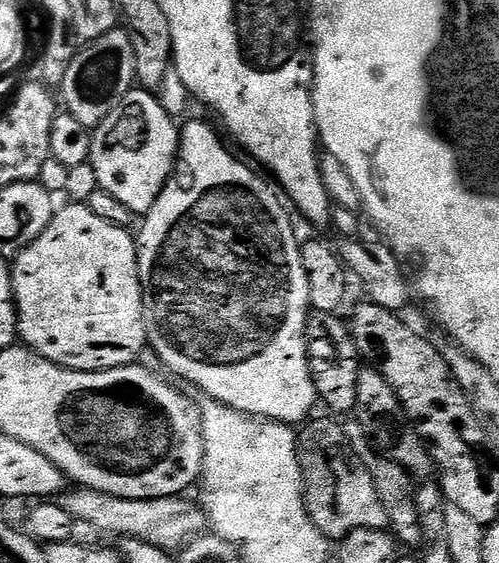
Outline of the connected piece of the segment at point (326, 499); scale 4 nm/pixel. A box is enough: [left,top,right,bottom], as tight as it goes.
[297,418,388,541]

